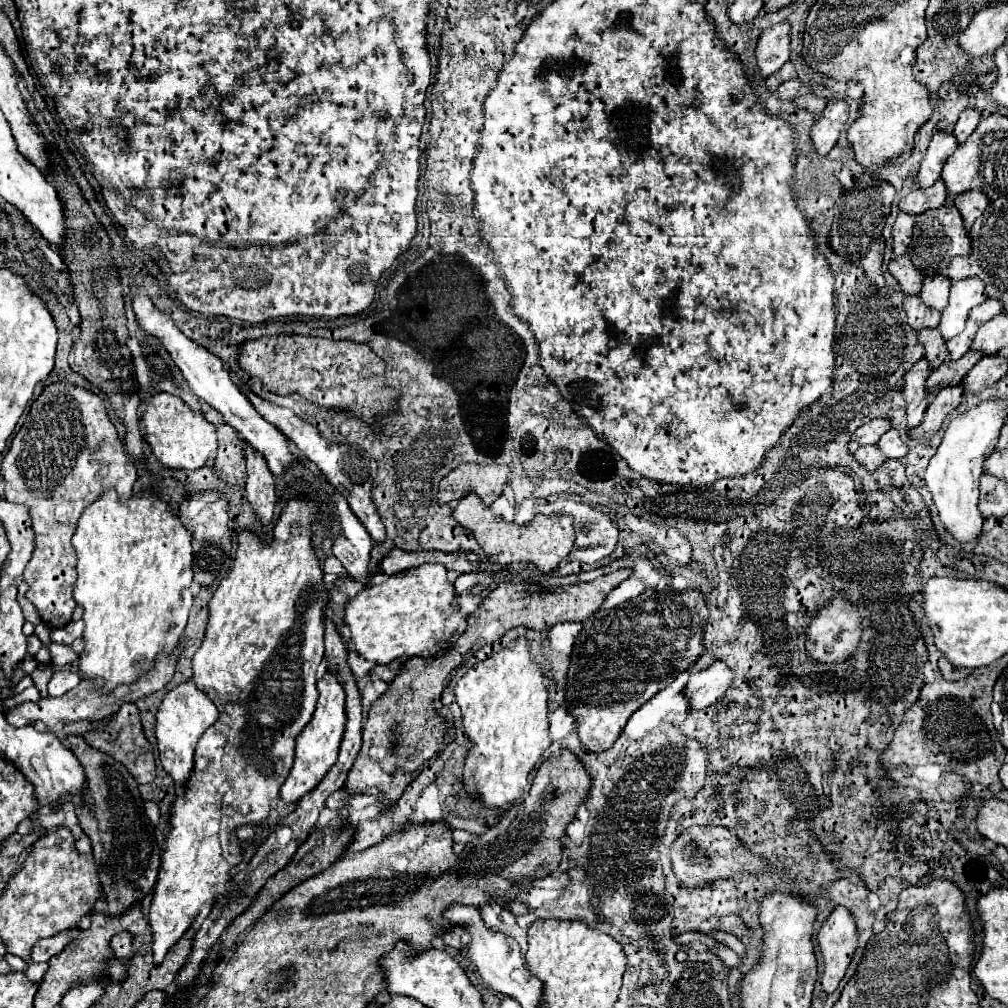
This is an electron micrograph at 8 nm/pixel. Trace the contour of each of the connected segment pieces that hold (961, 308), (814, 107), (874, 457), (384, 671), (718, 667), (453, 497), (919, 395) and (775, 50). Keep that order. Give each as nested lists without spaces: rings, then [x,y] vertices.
[[[966,278],[960,282],[954,282],[950,288],[950,302],[942,312],[942,320],[938,326],[938,332],[944,340],[950,340],[958,336],[968,320],[968,314],[974,306],[982,304],[986,300],[984,294],[984,282],[976,278]]]
[[[806,94],[806,96],[800,96],[800,98],[794,98],[794,104],[814,116],[820,116],[824,106],[826,106],[826,100],[824,98],[818,98],[818,96],[812,96],[812,94]]]
[[[864,446],[864,448],[858,448],[854,454],[854,460],[864,466],[866,470],[874,470],[878,464],[882,464],[886,460],[886,456],[882,456],[882,452],[876,448],[876,446]]]
[[[392,660],[388,666],[374,666],[370,674],[372,676],[378,676],[384,682],[392,682],[394,676],[398,674],[398,670],[400,670],[400,662],[398,660]]]
[[[714,662],[710,668],[690,676],[684,696],[688,698],[688,710],[702,710],[712,706],[732,684],[732,674],[724,662]]]
[[[462,464],[440,482],[438,502],[448,504],[464,498],[466,494],[476,494],[484,506],[490,506],[502,494],[508,474],[510,470],[504,464]]]
[[[920,360],[916,362],[906,374],[904,374],[904,386],[902,386],[902,396],[906,402],[906,420],[908,420],[908,430],[916,428],[918,422],[924,416],[924,410],[928,408],[928,394],[924,390],[924,382],[928,378],[928,362]]]
[[[780,22],[762,32],[756,46],[756,60],[762,78],[778,72],[790,56],[790,24]]]

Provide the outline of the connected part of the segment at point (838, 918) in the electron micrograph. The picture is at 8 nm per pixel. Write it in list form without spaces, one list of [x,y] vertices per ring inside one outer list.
[[[834,906],[818,932],[818,946],[824,958],[824,974],[820,984],[824,992],[834,992],[846,974],[856,948],[856,926],[848,908]]]

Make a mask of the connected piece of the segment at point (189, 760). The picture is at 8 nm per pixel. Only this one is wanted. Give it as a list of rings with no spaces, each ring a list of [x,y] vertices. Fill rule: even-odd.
[[[184,682],[166,694],[156,714],[156,738],[162,754],[162,766],[172,776],[176,788],[184,788],[192,776],[194,751],[200,736],[212,726],[218,718],[218,708],[204,692],[200,692],[192,682]]]

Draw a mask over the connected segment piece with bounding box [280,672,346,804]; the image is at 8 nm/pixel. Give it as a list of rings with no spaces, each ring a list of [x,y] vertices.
[[[326,672],[324,678],[318,682],[318,704],[316,704],[316,712],[312,716],[312,722],[300,732],[300,736],[296,738],[296,758],[294,758],[294,766],[290,770],[290,776],[286,778],[286,782],[280,788],[280,800],[284,804],[294,804],[300,802],[302,796],[306,796],[308,792],[312,792],[322,778],[326,776],[326,772],[334,766],[336,756],[338,756],[338,746],[342,740],[342,732],[344,732],[344,724],[346,724],[346,712],[344,712],[344,690],[338,684],[336,676]]]

